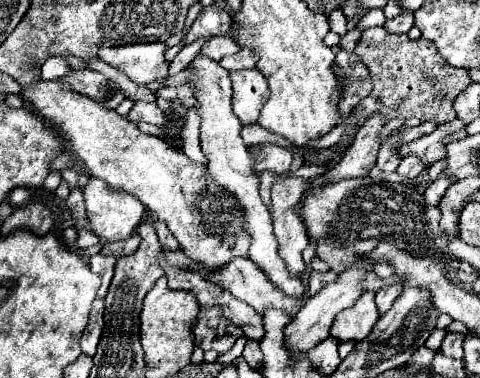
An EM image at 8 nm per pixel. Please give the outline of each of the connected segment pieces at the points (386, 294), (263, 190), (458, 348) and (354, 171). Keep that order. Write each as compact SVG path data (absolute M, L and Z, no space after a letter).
M386 285L386 287L382 287L378 293L376 293L376 307L378 307L378 313L380 315L384 315L390 307L392 307L392 303L396 301L396 297L400 297L402 295L402 285Z
M265 172L260 177L260 195L264 204L268 207L269 211L272 213L272 201L271 201L271 192L270 188L273 185L274 181L278 177L284 177L286 175L279 175L273 172Z
M448 333L444 343L442 343L442 347L440 347L440 353L444 353L446 357L462 359L464 357L462 343L464 343L464 335L462 333Z
M370 117L370 121L366 121L366 125L360 127L360 131L356 133L354 145L350 145L350 149L346 149L346 153L342 155L342 159L324 173L326 183L336 183L342 179L354 179L354 177L368 177L370 169L376 163L376 155L380 149L378 143L378 133L382 131L386 121L382 121L382 117Z

